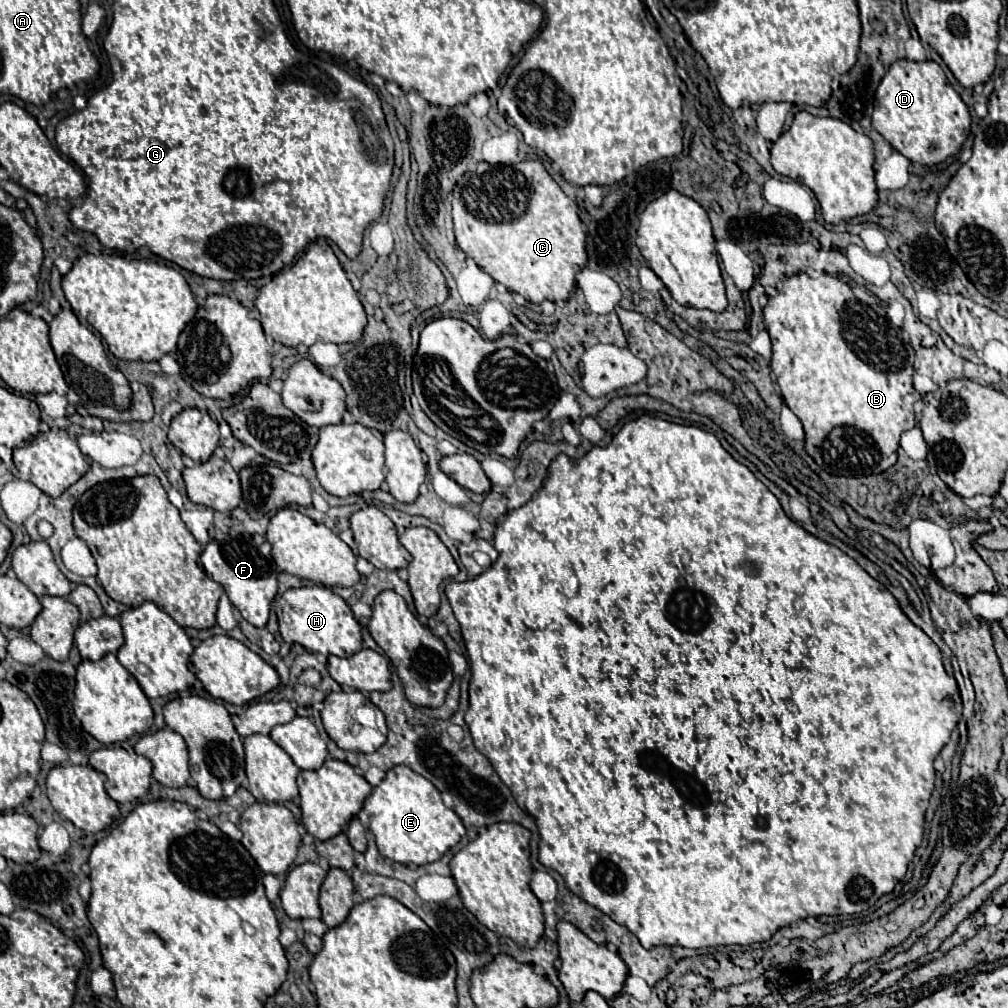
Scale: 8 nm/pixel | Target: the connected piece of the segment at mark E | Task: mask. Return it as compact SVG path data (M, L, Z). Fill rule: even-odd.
M395 766L383 782L373 788L363 804L369 814L369 830L375 834L379 852L401 864L429 864L439 860L465 834L465 826L453 808L443 804L439 790L407 766Z

